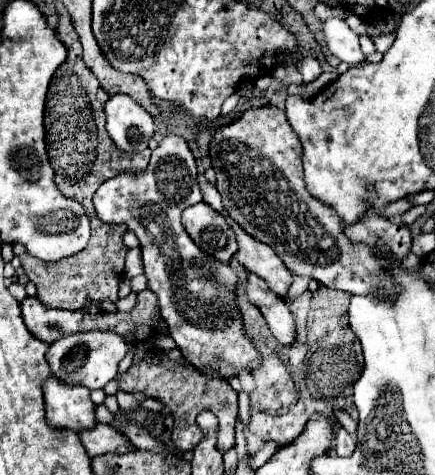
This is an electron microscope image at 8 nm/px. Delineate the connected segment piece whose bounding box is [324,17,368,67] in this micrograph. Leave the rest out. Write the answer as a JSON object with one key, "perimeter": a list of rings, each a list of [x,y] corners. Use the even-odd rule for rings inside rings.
{"perimeter":[[[328,19],[324,21],[324,35],[328,49],[350,67],[366,65],[366,55],[360,51],[358,33],[354,33],[342,19]]]}

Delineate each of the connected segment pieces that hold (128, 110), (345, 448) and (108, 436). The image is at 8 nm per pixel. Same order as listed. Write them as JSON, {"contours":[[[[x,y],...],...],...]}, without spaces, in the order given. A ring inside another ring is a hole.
{"contours":[[[[114,95],[104,105],[106,131],[122,151],[144,151],[154,135],[154,119],[128,95]]],[[[337,427],[335,433],[335,451],[338,457],[350,457],[356,449],[357,440],[354,435],[348,435],[348,432],[343,427]],[[352,441],[352,443],[350,443]],[[352,445],[352,447],[350,447]]],[[[98,423],[96,429],[82,431],[80,441],[90,457],[104,455],[104,453],[120,455],[120,453],[128,453],[128,451],[136,449],[122,433],[118,433],[116,429],[104,425],[104,423]]]]}

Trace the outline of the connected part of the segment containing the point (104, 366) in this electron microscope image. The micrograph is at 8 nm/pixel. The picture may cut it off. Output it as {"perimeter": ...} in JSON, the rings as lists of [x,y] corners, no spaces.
{"perimeter":[[[86,331],[54,341],[46,353],[46,361],[50,365],[52,377],[58,381],[64,381],[68,385],[82,385],[88,389],[102,389],[108,381],[116,379],[118,365],[126,353],[128,345],[120,335],[112,331]]]}

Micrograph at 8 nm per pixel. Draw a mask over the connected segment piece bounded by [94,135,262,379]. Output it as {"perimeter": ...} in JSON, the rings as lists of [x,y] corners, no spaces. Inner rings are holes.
{"perimeter":[[[166,135],[162,143],[152,151],[150,165],[144,173],[122,173],[114,179],[104,181],[98,191],[94,193],[94,207],[98,217],[104,223],[124,223],[128,229],[136,233],[144,257],[144,273],[148,279],[148,287],[156,293],[160,301],[160,315],[168,327],[170,337],[176,341],[176,347],[184,355],[188,363],[194,367],[206,367],[212,369],[220,379],[236,377],[240,371],[252,371],[260,367],[262,353],[254,347],[252,339],[246,337],[244,325],[242,325],[242,313],[236,305],[236,285],[238,285],[238,273],[228,265],[214,261],[214,257],[208,257],[198,249],[198,245],[188,237],[180,215],[186,207],[192,207],[202,201],[202,193],[196,181],[196,161],[192,157],[192,151],[188,149],[188,143],[178,135]]]}

